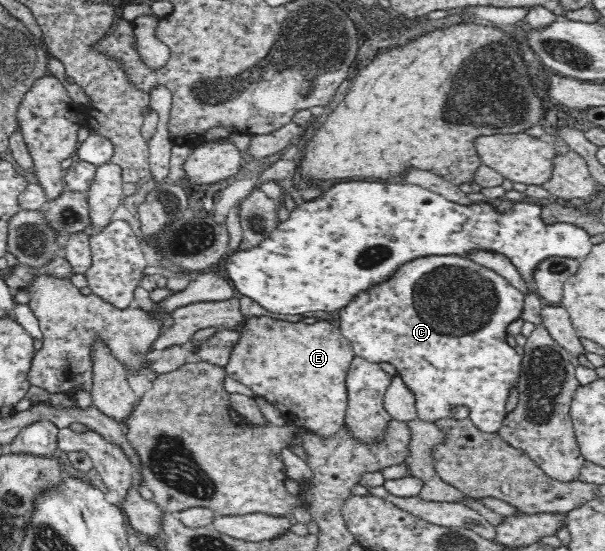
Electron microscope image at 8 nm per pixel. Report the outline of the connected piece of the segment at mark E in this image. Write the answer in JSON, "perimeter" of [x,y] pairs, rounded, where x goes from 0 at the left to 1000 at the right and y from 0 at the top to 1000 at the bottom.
{"perimeter":[[[412,574],[392,595],[397,617],[370,668],[379,688],[412,702],[499,779],[544,793],[570,770],[570,688],[588,644],[557,592],[532,579],[511,588]]]}

